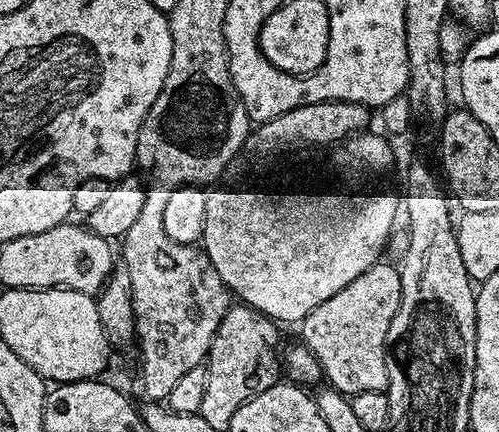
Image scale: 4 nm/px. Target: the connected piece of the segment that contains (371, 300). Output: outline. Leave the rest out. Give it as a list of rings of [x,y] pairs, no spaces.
[[[380,262],[365,270],[345,290],[337,290],[333,298],[321,302],[301,322],[302,343],[307,345],[321,366],[326,383],[336,392],[350,398],[365,390],[386,392],[389,370],[385,366],[385,346],[389,322],[401,306],[401,278],[393,263]]]

